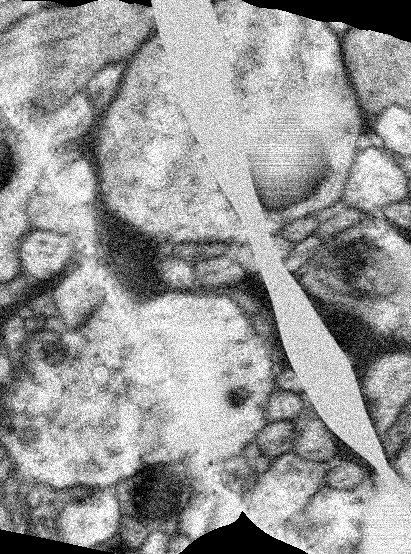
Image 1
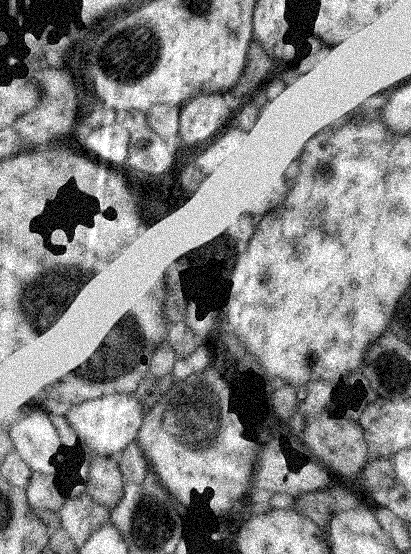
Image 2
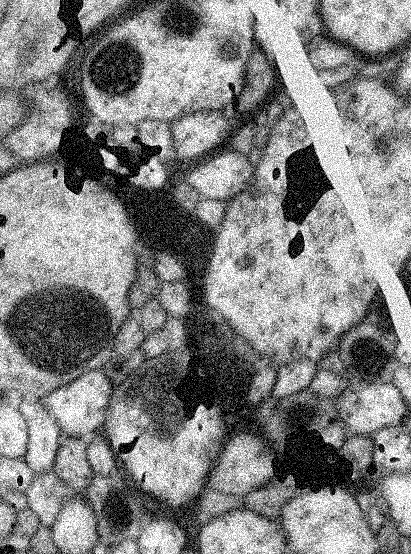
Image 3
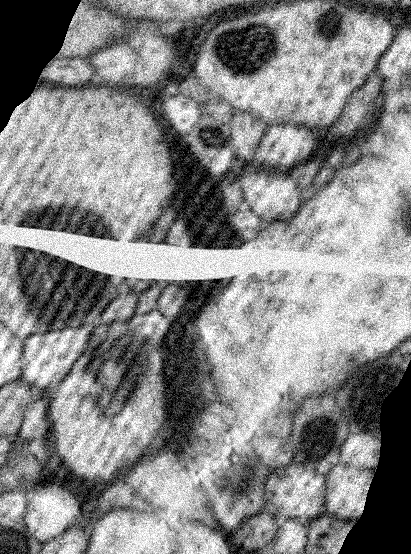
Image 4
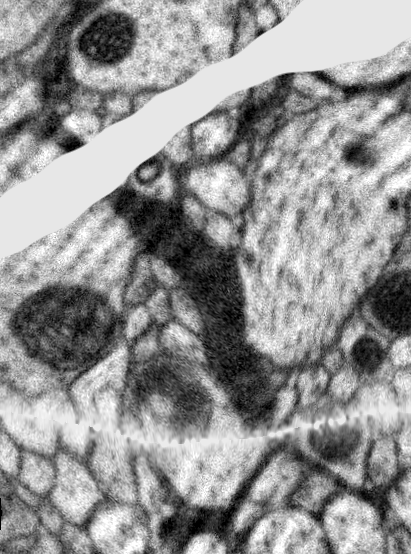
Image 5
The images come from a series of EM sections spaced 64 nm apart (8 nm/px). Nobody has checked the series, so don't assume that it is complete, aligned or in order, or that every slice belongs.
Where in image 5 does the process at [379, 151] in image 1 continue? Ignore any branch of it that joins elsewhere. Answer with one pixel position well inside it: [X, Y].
[98, 394]

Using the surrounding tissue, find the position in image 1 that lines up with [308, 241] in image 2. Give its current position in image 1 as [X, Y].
[114, 354]

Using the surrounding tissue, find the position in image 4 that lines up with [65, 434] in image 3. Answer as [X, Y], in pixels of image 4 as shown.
[15, 380]

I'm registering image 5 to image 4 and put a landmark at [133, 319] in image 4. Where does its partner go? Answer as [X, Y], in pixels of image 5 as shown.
[155, 336]

